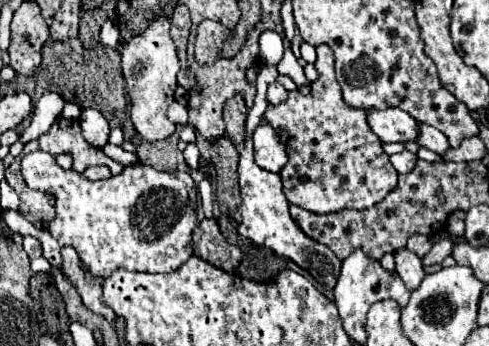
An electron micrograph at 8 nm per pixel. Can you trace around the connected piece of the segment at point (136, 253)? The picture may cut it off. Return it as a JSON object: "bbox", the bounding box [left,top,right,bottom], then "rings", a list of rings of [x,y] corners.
{"bbox":[22,151,198,273],"rings":[[[36,151],[22,157],[22,177],[30,189],[38,189],[54,197],[56,217],[48,225],[50,235],[61,247],[76,249],[86,273],[112,273],[114,269],[126,271],[144,271],[144,273],[172,273],[194,253],[190,249],[192,231],[196,227],[196,205],[198,191],[190,177],[184,171],[158,171],[154,167],[126,167],[120,175],[114,175],[106,181],[90,181],[74,169],[62,169],[50,153]]]}

